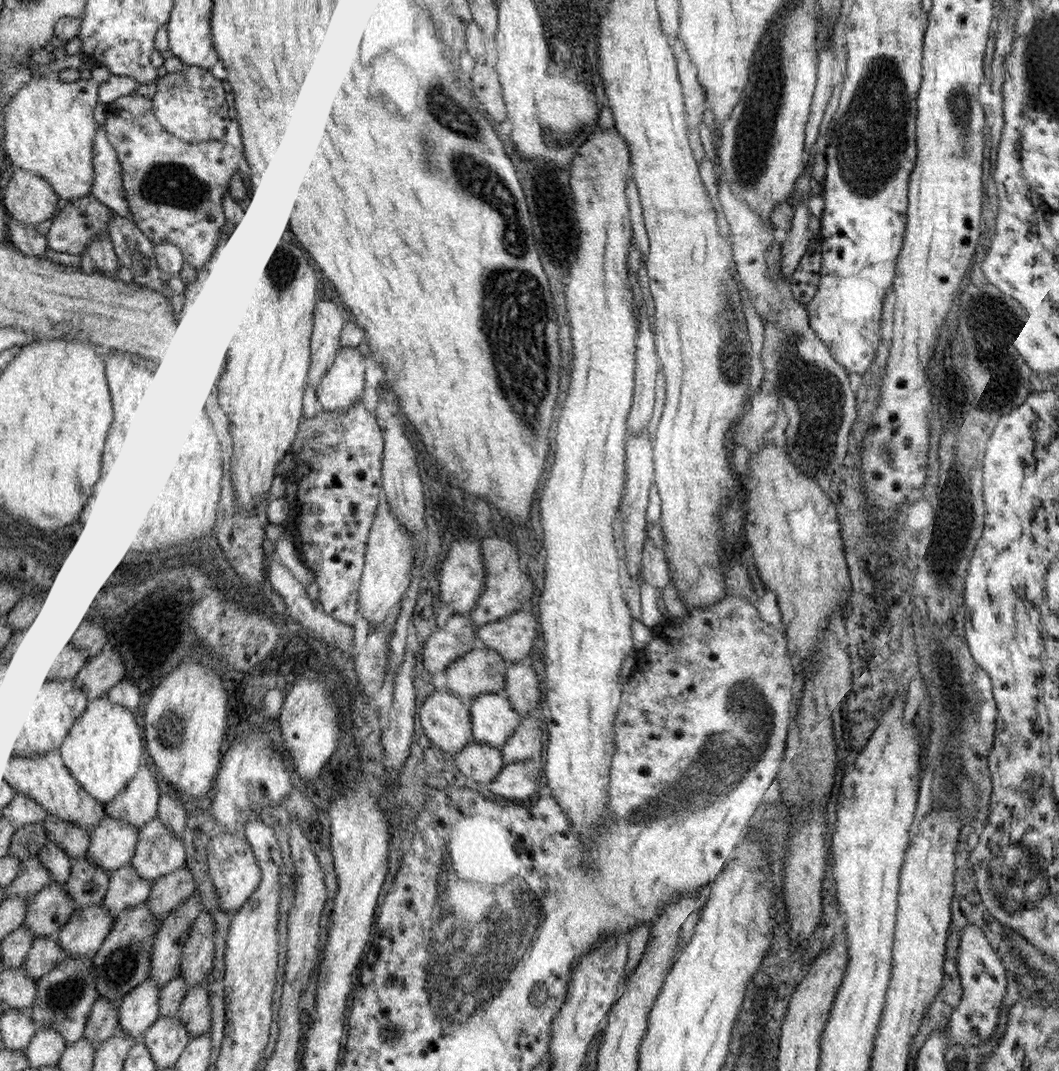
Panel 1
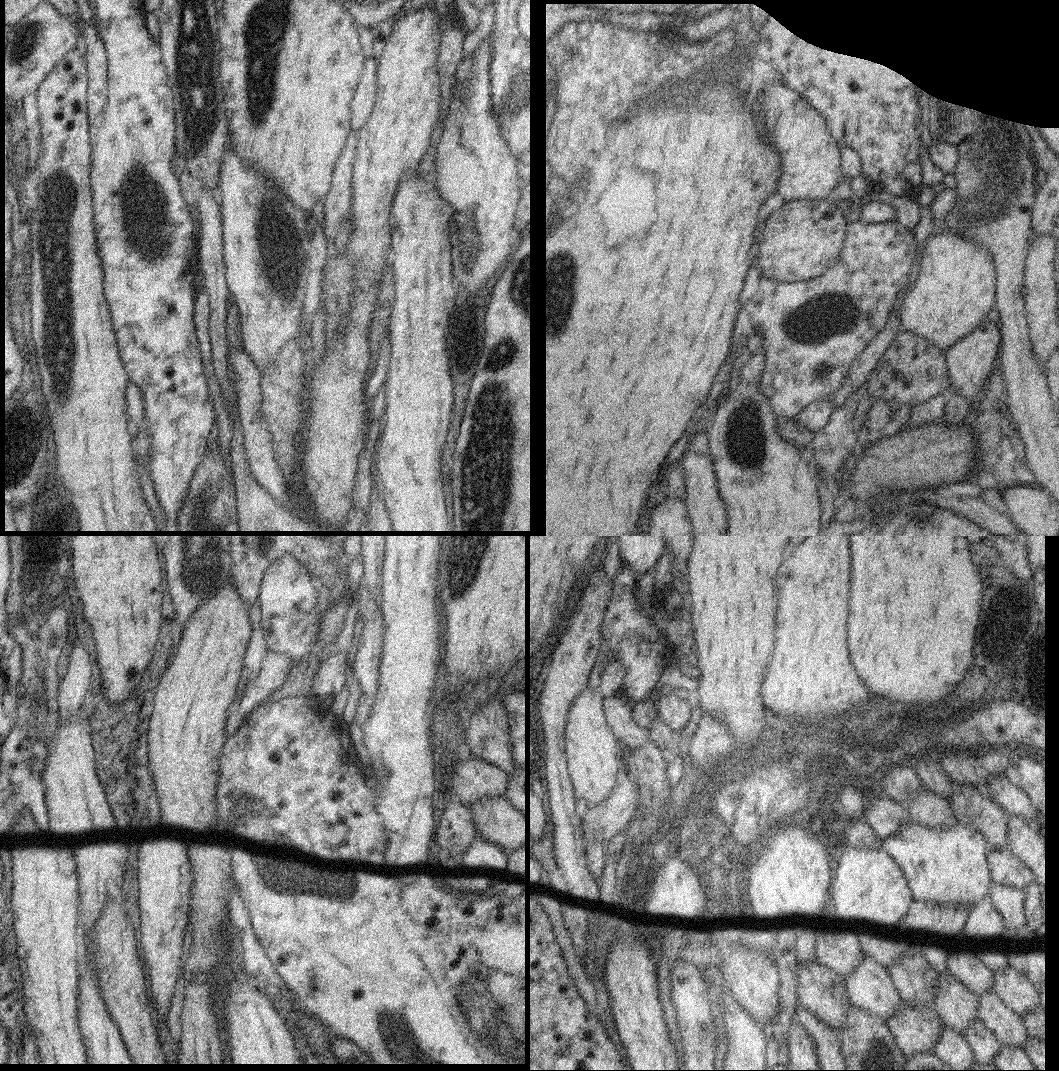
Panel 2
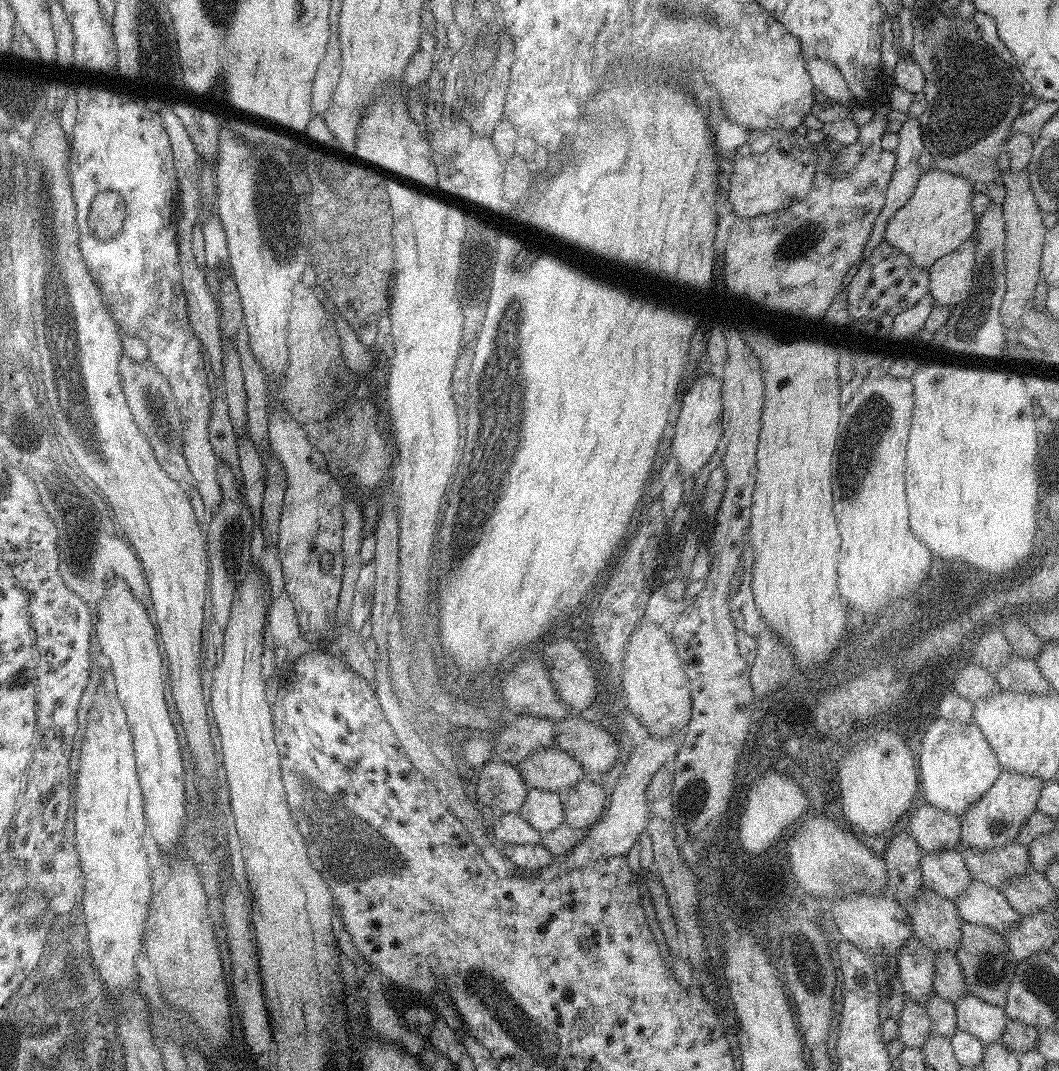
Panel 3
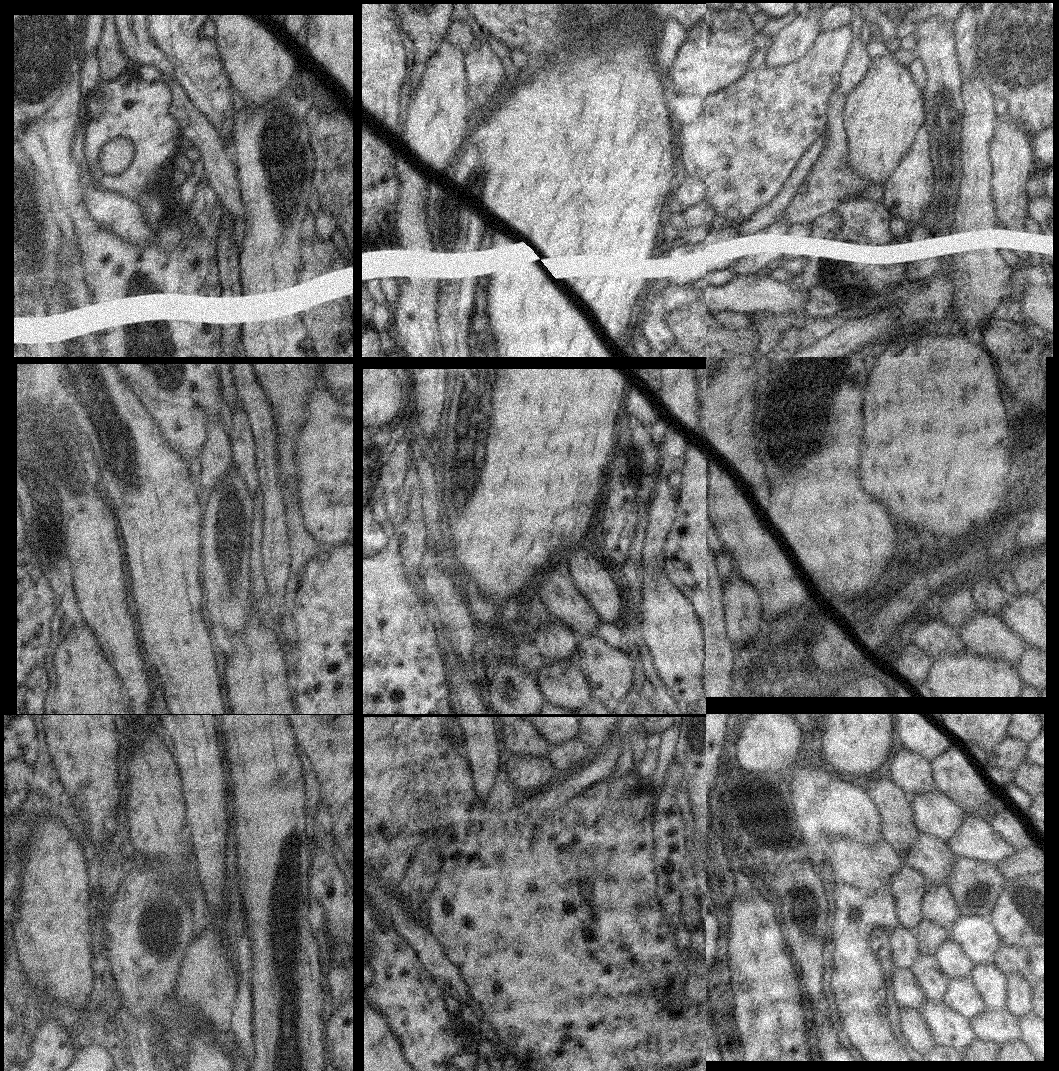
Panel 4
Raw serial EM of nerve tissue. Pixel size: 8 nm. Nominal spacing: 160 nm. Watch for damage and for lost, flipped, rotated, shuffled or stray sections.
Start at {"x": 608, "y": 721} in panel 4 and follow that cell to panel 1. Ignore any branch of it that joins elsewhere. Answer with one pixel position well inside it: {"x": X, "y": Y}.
{"x": 445, "y": 720}

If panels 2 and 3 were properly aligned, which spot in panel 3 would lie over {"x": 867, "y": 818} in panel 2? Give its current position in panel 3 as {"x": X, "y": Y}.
{"x": 943, "y": 673}

